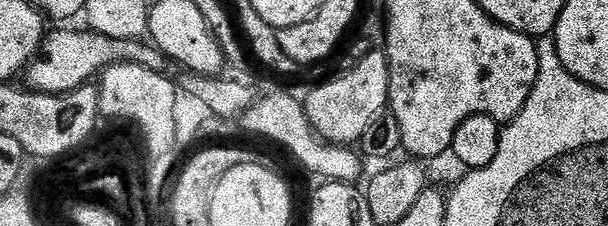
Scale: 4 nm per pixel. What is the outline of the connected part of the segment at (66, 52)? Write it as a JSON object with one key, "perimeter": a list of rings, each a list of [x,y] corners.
{"perimeter":[[[58,26],[47,31],[42,37],[40,54],[30,61],[25,69],[25,83],[36,92],[71,92],[84,84],[89,84],[103,70],[112,64],[131,63],[144,66],[148,70],[165,75],[169,70],[170,61],[153,43],[143,39],[116,39],[106,37],[98,32],[83,30],[77,32],[74,26]]]}

